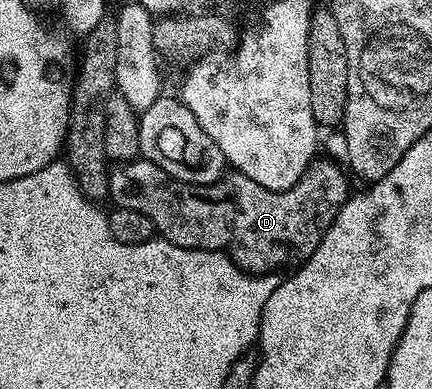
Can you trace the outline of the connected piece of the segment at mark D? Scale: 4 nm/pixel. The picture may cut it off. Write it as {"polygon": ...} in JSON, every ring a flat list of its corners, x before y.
{"polygon":[[136,158,119,162,110,169,108,178,109,200,114,207,125,210,137,210,137,214,145,214,149,222,153,222,158,235,164,240,173,242,182,248,211,248,213,250,229,250,229,255,244,272,252,274,275,274,278,268,290,269,302,265,317,250,323,236,334,222,339,208,347,201,348,173,338,168,331,158,316,158,301,174,301,178,293,187,284,192,265,190,265,186,257,186,253,178,245,178,245,174,231,170,212,184,186,184,174,180,161,166,151,160]]}

